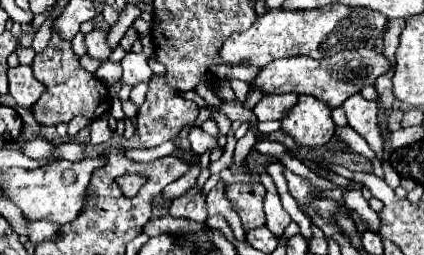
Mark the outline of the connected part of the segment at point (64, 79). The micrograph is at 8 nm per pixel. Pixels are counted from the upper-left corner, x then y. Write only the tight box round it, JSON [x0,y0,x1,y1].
[31,33,111,125]

